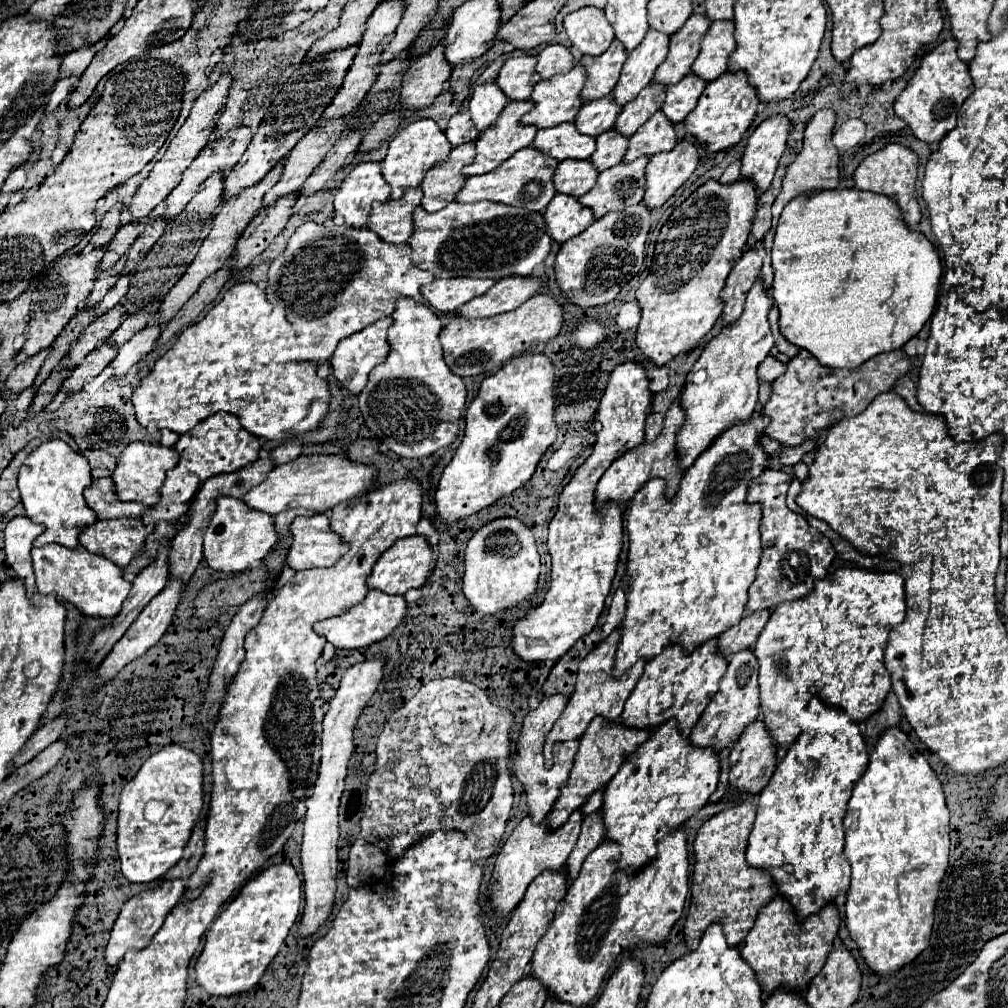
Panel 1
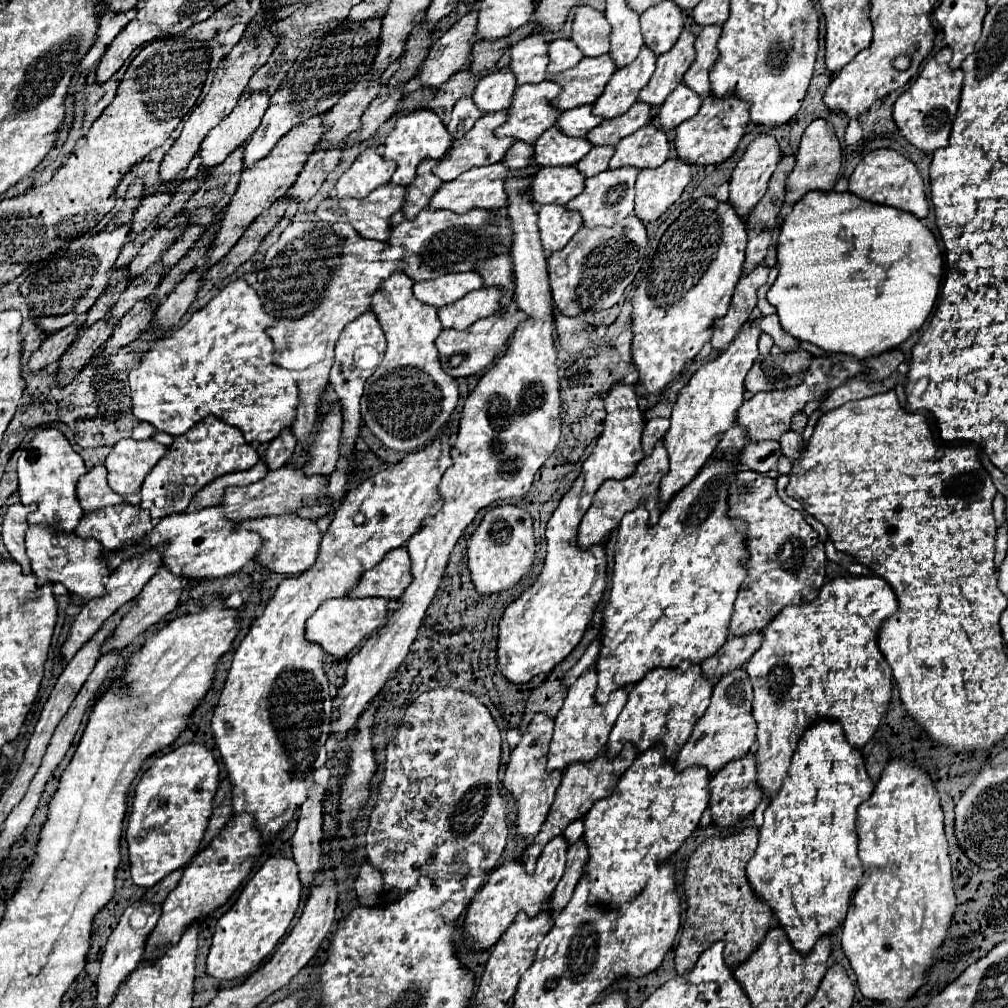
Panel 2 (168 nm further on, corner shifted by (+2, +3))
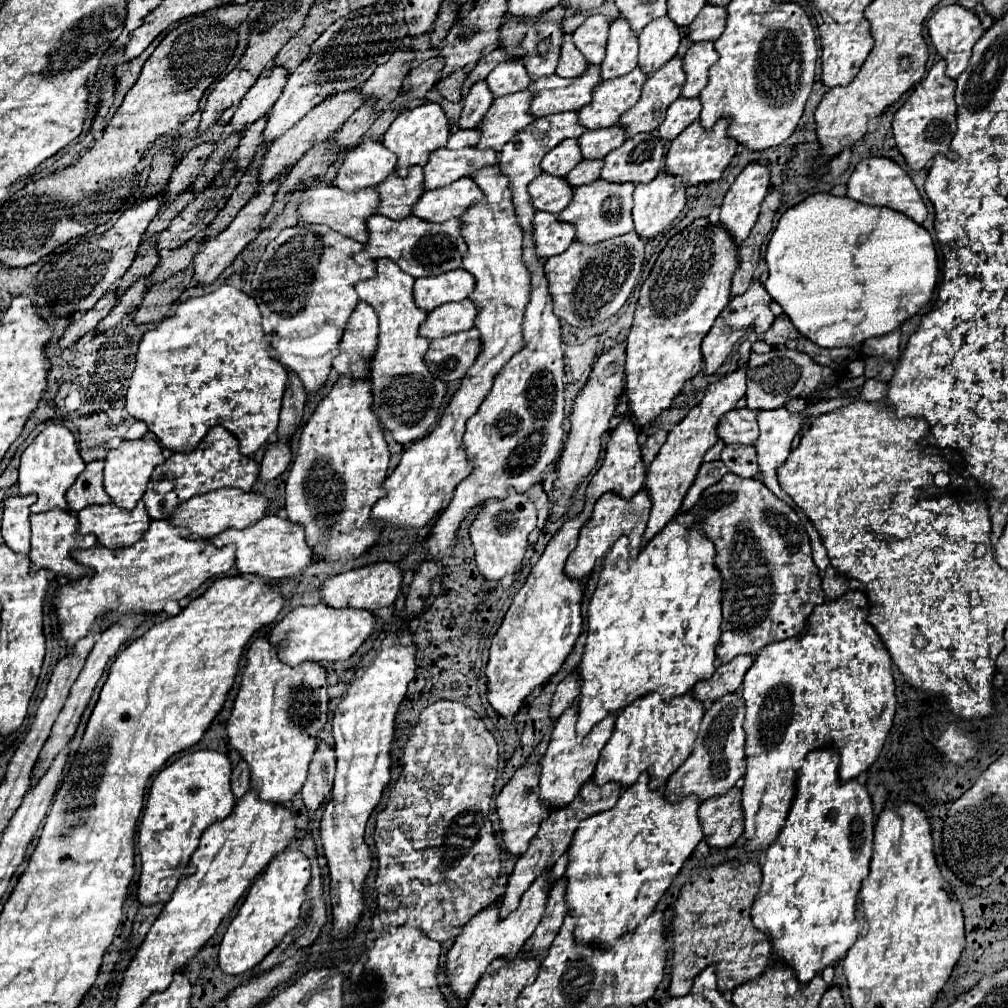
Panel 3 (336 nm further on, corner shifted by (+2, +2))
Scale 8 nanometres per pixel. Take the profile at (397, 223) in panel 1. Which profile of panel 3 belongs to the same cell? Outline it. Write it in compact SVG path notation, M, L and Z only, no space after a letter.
M315 182L315 184L307 186L303 196L299 198L297 214L299 214L299 220L305 224L325 224L331 230L365 244L365 240L367 240L365 220L375 214L375 208L377 208L377 190L373 190L373 188L361 188L357 192L345 192L333 184Z

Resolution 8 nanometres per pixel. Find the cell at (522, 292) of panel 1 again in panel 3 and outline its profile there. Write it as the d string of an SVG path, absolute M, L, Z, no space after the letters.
M469 298L457 304L443 304L441 308L435 308L427 316L427 320L419 328L419 336L433 340L463 330L471 330L475 316L477 316L477 306Z

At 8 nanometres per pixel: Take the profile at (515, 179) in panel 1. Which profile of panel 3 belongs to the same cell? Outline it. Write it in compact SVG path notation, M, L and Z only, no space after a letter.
M461 178L445 188L423 192L411 214L429 222L445 222L449 218L463 216L479 196L481 192L477 184L471 178Z

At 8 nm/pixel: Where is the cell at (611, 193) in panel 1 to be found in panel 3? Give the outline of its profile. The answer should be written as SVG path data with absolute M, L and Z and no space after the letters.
M595 180L589 186L581 186L573 190L573 200L569 206L557 216L561 222L569 222L577 230L577 240L583 244L599 244L603 240L623 236L633 230L633 220L631 220L631 194L633 194L633 184L609 184L605 180Z

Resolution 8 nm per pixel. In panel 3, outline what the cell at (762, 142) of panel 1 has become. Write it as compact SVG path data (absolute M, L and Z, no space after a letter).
M753 162L737 176L721 204L721 228L725 228L735 244L741 244L757 222L763 198L769 192L769 168Z

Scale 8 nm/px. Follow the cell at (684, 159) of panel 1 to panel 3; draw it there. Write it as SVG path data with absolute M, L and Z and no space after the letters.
M659 174L653 182L635 186L633 222L643 240L661 234L685 208L685 188L675 188L673 182L673 176Z

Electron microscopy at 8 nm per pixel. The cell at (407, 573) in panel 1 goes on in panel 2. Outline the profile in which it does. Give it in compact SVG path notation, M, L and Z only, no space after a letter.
M405 547L389 551L381 563L365 571L353 597L385 597L399 599L411 583L411 559Z

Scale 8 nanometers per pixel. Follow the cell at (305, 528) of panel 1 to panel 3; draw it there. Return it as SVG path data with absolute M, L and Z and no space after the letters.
M265 516L257 520L255 524L243 528L243 530L225 530L219 536L211 538L211 544L217 548L235 544L235 566L239 574L257 574L261 578L289 578L295 576L311 566L313 552L305 542L305 532L299 528L299 524L291 524L285 518L279 516Z

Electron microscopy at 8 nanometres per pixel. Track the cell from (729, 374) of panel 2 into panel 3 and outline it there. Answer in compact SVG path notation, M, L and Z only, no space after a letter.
M739 368L727 376L723 376L719 382L711 384L705 390L705 398L701 404L697 404L667 436L667 442L663 444L663 448L659 450L657 458L653 460L653 464L647 470L647 480L645 480L645 490L649 492L649 500L653 504L651 508L651 516L647 522L647 530L641 538L641 546L647 546L647 542L665 528L665 524L669 524L669 520L679 512L683 498L687 494L687 490L691 488L703 454L717 442L717 422L719 418L733 410L737 400L745 396L745 368Z

